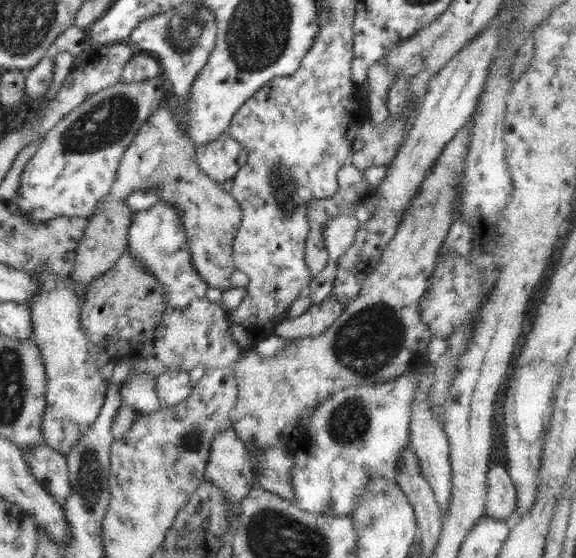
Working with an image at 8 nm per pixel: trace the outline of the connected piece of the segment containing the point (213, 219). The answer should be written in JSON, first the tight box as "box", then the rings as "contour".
{"box":[95,100,242,291],"contour":[[[165,100],[139,127],[132,144],[125,149],[111,190],[96,204],[95,211],[103,210],[112,200],[121,202],[136,190],[150,186],[158,188],[160,200],[170,202],[180,214],[194,269],[208,286],[226,291],[231,288],[229,277],[236,269],[232,242],[242,223],[242,210],[230,191],[225,191],[221,183],[210,179],[201,170],[193,142],[178,129],[176,114],[167,108]]]}

